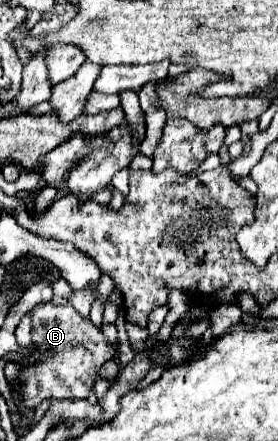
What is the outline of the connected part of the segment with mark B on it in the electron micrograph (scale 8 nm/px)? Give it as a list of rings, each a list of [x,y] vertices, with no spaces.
[[[38,303],[30,313],[32,317],[32,345],[36,351],[40,351],[40,357],[30,363],[26,369],[22,369],[16,377],[16,391],[22,397],[22,403],[28,409],[36,409],[40,401],[56,397],[56,399],[86,399],[94,391],[94,377],[102,363],[114,357],[116,347],[102,335],[102,331],[86,317],[80,317],[80,313],[68,303],[68,305],[54,305],[54,303]]]

